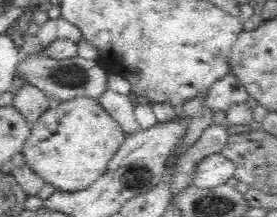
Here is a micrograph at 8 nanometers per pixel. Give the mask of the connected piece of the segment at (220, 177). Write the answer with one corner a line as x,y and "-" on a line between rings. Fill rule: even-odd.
221,152
205,156
192,172
192,185
198,188
216,188
234,177
236,164

